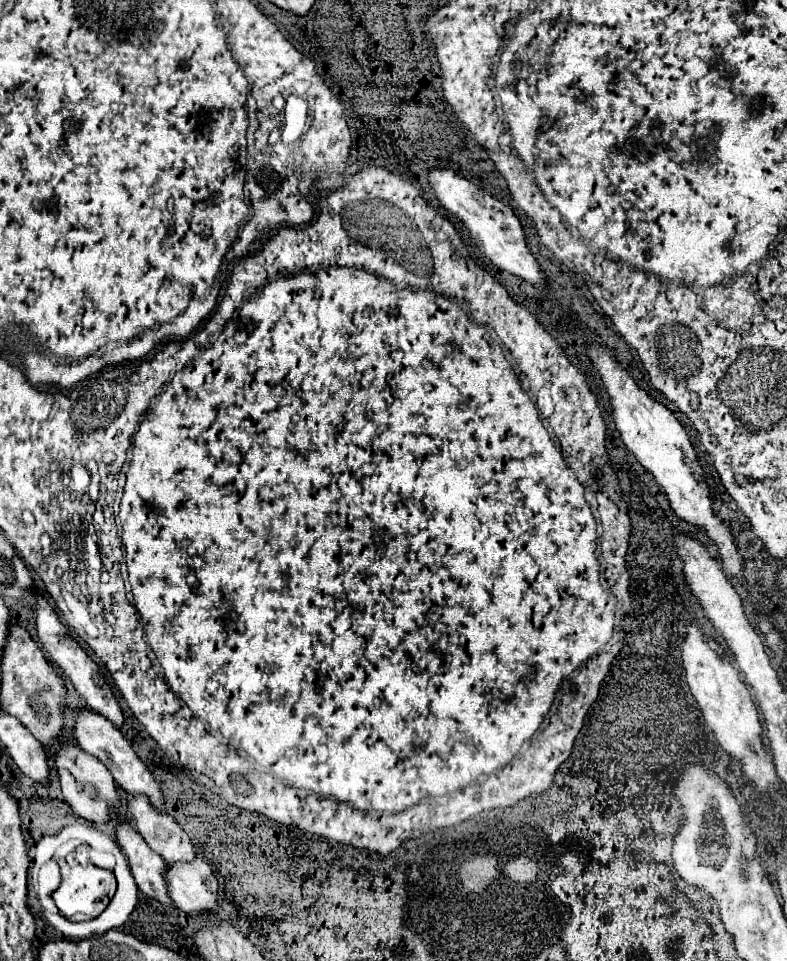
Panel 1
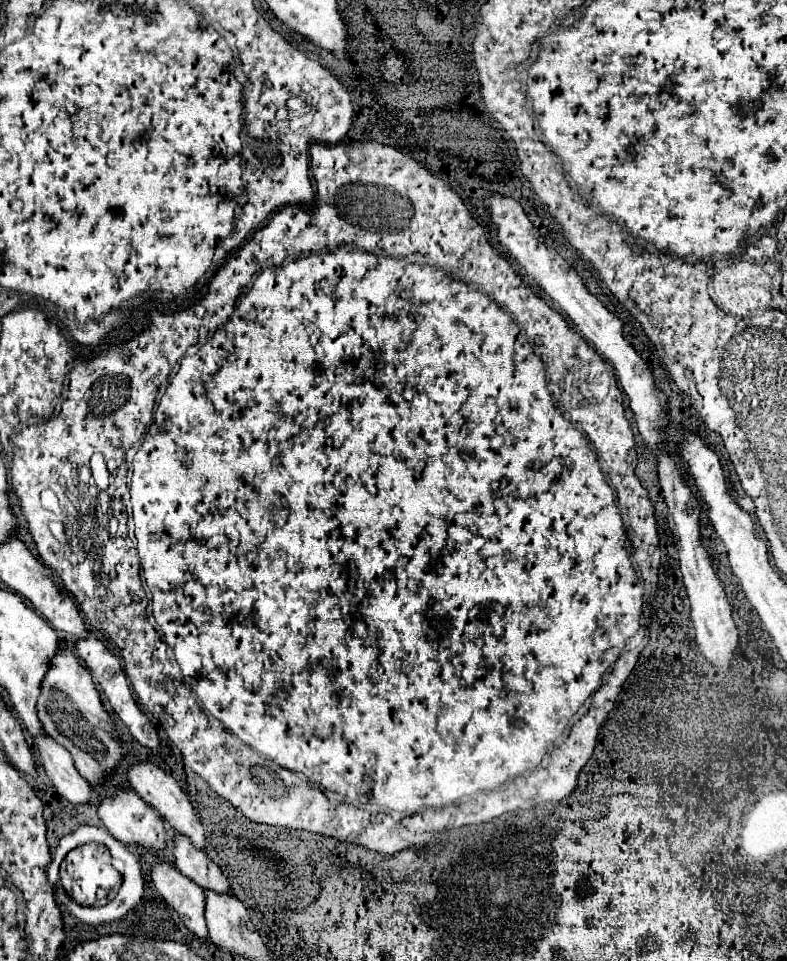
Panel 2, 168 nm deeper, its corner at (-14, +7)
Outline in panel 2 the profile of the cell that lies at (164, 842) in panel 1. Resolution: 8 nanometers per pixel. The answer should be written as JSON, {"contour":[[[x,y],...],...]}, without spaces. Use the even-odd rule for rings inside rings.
{"contour":[[[180,833],[174,835],[174,857],[176,867],[202,889],[214,889],[220,893],[230,891],[228,879],[208,857],[208,853],[204,849],[194,849],[194,845],[190,845],[190,841],[186,841],[186,837],[182,837]]]}

